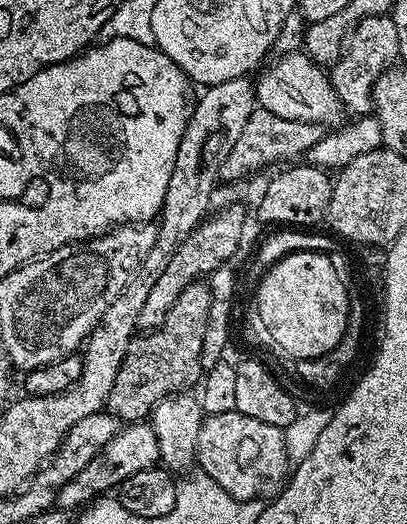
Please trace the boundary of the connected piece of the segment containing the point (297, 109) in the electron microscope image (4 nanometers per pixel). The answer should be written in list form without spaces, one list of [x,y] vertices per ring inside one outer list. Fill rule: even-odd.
[[[302,51],[289,52],[275,59],[279,60],[273,61],[271,65],[268,63],[258,73],[259,80],[254,81],[258,107],[277,114],[277,118],[324,126],[339,126],[344,123],[344,106],[333,90],[330,75],[320,65],[312,62]]]

